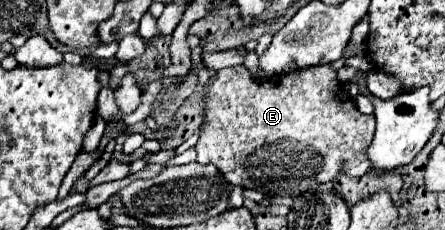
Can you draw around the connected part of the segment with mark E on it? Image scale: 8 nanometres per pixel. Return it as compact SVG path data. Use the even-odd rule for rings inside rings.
M331 64L293 70L267 80L251 80L245 66L219 70L205 100L205 128L195 144L197 162L213 164L235 186L259 190L265 196L297 196L313 182L333 182L339 174L363 176L369 170L365 148L375 132L375 116L361 114L353 100L343 98Z

